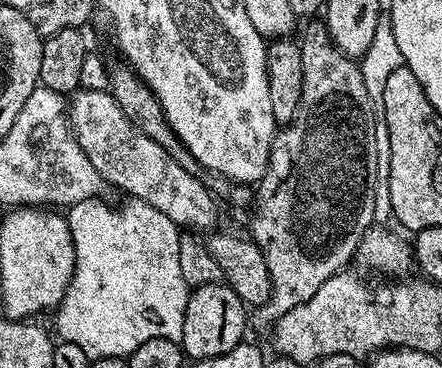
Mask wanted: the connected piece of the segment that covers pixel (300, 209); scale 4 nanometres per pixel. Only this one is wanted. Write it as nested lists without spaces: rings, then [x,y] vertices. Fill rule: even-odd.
[[[324,21],[311,23],[299,43],[302,48],[303,103],[295,121],[286,123],[275,135],[267,171],[257,184],[259,211],[252,216],[249,231],[263,252],[271,277],[269,300],[249,318],[250,325],[259,330],[270,331],[279,318],[297,308],[297,304],[305,304],[325,280],[340,273],[346,267],[343,265],[358,255],[365,232],[376,221],[377,124],[361,67],[335,47]]]

